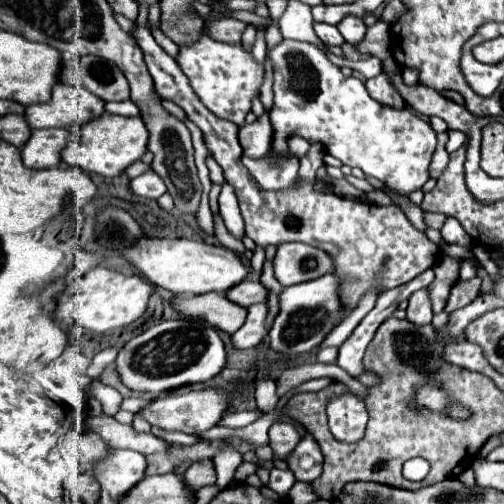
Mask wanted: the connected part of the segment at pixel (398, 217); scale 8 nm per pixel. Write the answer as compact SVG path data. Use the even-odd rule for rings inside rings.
M136 25L132 37L144 51L144 59L158 95L178 103L200 127L206 147L212 151L212 157L222 167L226 181L232 183L236 191L238 205L246 223L246 235L260 247L300 241L332 255L334 275L340 279L340 303L344 309L340 321L348 317L358 307L360 299L374 287L378 287L378 293L400 287L436 263L440 253L438 245L432 243L422 231L414 229L398 205L380 207L366 201L342 199L330 191L320 193L314 189L314 183L308 183L300 177L296 177L292 187L286 187L284 191L260 191L240 161L243 150L238 140L238 125L226 119L216 119L216 115L212 115L212 111L208 111L208 107L196 99L196 93L192 91L188 79L184 79L180 65L162 51L150 29Z

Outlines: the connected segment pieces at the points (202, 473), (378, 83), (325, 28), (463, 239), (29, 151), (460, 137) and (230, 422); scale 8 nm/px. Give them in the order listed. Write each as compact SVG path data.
M212 459L196 461L184 473L184 487L188 487L192 491L192 495L196 495L196 491L202 487L212 485L214 481L216 481L216 471L214 471Z
M380 73L380 75L372 77L372 79L368 79L366 87L368 87L370 95L376 101L380 101L380 103L384 103L388 107L404 107L406 105L402 95L396 91L396 87L392 87L392 79L388 79L386 73Z
M314 23L314 31L322 39L322 43L326 43L330 47L342 47L344 45L344 39L342 39L342 35L338 33L338 29L334 25Z
M448 219L442 227L442 237L446 243L456 243L456 245L464 245L464 247L470 247L472 245L472 239L468 237L468 233L462 229L462 225L456 221L456 219Z
M32 129L28 143L22 147L22 163L28 169L50 169L60 163L60 151L70 139L68 129Z
M448 130L448 143L446 143L446 151L448 153L452 153L452 151L456 151L462 143L464 143L464 139L466 139L466 135L462 133L462 131L458 130Z
M255 409L253 411L243 411L233 413L232 415L224 415L216 425L230 428L244 427L256 421L261 414L264 413L259 409Z

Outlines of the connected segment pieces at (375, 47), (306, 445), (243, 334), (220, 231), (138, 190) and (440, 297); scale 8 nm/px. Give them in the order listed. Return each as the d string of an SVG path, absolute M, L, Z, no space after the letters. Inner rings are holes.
M378 21L372 25L366 33L366 37L356 45L358 51L376 55L380 59L386 59L392 55L392 45L390 45L390 25L384 21Z
M306 431L294 453L286 459L290 469L294 473L296 480L302 482L312 482L322 474L324 457L318 443L314 437Z
M254 303L252 307L248 307L248 319L232 335L232 347L234 349L250 349L250 347L258 345L260 339L266 335L264 317L266 317L266 305L264 303Z
M219 213L213 214L213 221L216 238L222 245L236 253L244 253L246 251L243 242L234 238L226 229Z
M144 173L136 179L132 179L130 189L134 191L134 195L146 197L146 199L158 199L166 193L166 185L156 173Z
M444 257L438 265L434 265L434 273L436 273L436 281L428 287L432 297L432 305L434 305L434 315L444 311L444 303L448 301L448 291L452 289L452 283L458 279L460 273L460 259L454 257Z

